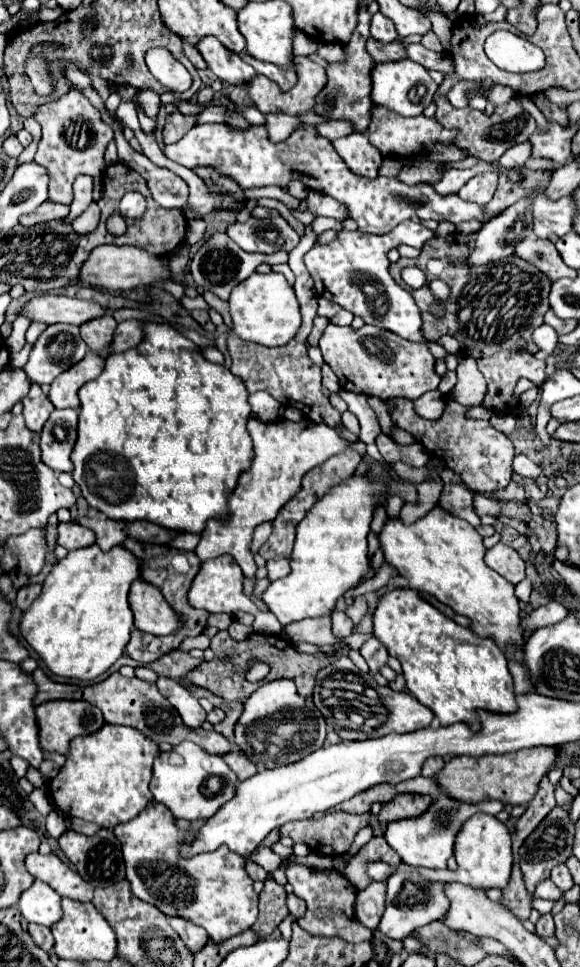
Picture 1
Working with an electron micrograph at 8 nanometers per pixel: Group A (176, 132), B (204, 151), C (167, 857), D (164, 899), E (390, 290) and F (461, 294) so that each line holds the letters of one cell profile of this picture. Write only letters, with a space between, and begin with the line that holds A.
A
B
C D
E
F

